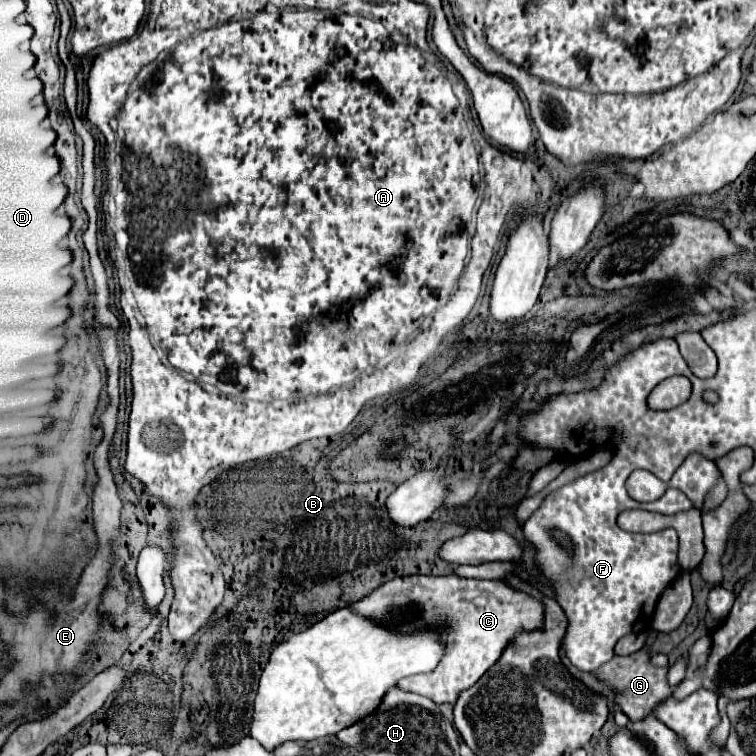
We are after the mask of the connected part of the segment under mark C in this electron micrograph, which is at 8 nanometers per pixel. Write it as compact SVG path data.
M454 574L394 578L348 608L390 630L412 634L430 628L438 634L446 650L438 666L428 674L408 676L396 684L400 690L426 696L438 706L454 704L460 690L474 686L518 632L540 628L544 616L544 606L536 598L512 590L502 580L474 580Z

